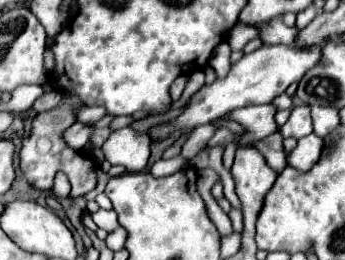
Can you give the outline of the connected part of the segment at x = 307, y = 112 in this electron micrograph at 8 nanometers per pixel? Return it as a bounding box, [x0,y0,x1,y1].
[281,105,313,139]

